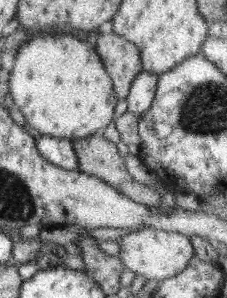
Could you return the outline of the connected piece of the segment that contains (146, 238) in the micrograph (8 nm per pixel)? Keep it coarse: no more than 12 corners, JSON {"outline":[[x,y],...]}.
{"outline":[[140,229],[120,237],[124,268],[146,280],[183,272],[190,237]]}

